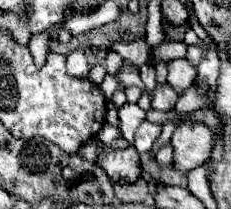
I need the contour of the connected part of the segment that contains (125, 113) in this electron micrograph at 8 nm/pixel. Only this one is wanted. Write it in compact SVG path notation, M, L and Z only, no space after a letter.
M125 103L119 109L119 119L121 119L121 133L131 143L133 141L133 131L145 121L145 111L139 105Z

